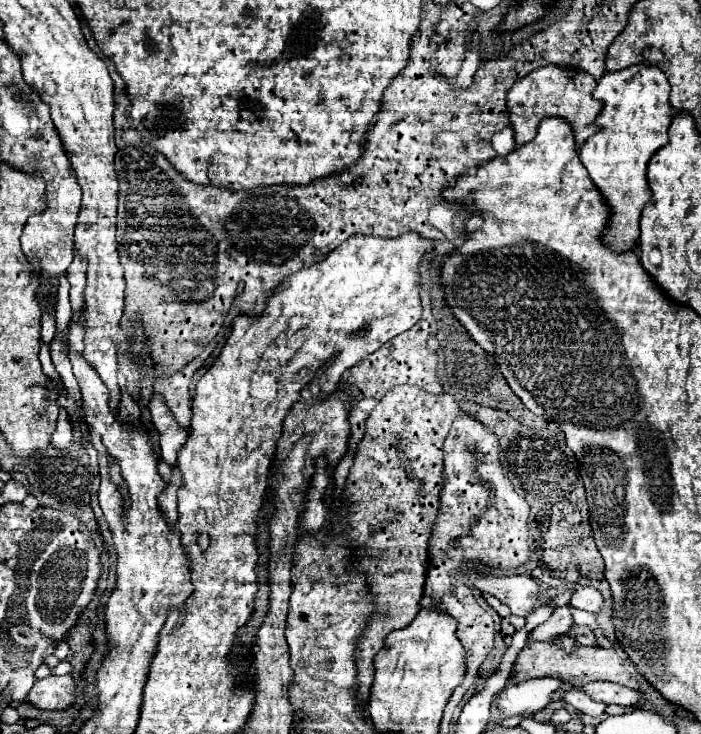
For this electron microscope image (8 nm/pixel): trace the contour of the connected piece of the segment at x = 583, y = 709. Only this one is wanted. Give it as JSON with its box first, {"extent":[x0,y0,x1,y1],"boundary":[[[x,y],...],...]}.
{"extent":[565,688,607,716],"boundary":[[[573,688],[573,690],[567,692],[565,702],[571,704],[579,714],[587,714],[587,716],[603,716],[605,714],[605,708],[607,708],[605,704],[591,700],[585,692],[581,692],[577,688]]]}

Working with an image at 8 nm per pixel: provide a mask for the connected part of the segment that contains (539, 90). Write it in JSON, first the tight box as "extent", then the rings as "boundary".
{"extent":[507,64,601,146],"boundary":[[[555,64],[545,68],[535,68],[529,76],[517,80],[507,96],[509,118],[515,130],[517,146],[533,140],[537,124],[547,116],[563,116],[563,118],[567,116],[567,120],[571,120],[571,126],[575,130],[577,146],[581,146],[591,134],[597,132],[595,116],[601,112],[601,102],[591,96],[593,88],[595,88],[595,78],[589,76],[589,72],[577,72],[577,68],[557,68]]]}

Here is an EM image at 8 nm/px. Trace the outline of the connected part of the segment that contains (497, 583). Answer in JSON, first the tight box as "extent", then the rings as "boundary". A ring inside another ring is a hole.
{"extent":[471,572,539,616],"boundary":[[[471,572],[471,582],[481,592],[497,596],[511,608],[515,616],[527,616],[539,600],[539,584],[533,576],[477,576]]]}

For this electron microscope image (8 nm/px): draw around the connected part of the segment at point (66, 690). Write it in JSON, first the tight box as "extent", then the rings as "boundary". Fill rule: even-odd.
{"extent":[25,676,75,710],"boundary":[[[47,676],[35,682],[25,700],[39,710],[63,710],[73,704],[75,694],[71,676]]]}

